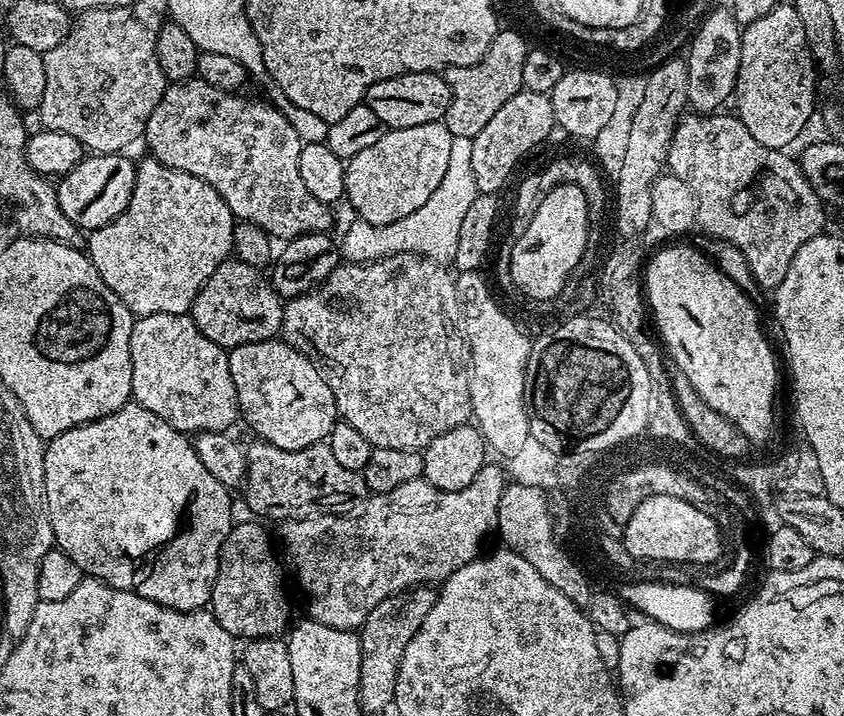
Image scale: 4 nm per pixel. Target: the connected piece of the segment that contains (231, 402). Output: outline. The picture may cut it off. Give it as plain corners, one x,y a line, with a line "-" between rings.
150,314
142,316
132,321
132,333
130,334
130,362
132,363
132,400
140,404
146,410
158,414
170,426
174,426
179,432
185,434
195,434
198,432
228,432
231,424
238,420
240,403
234,390
234,378
230,378
230,362
228,361
228,352
220,348
198,326
193,322
191,315
185,314

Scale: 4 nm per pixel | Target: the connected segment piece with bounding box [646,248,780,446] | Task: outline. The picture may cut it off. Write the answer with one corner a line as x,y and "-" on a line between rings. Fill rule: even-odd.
664,248
646,264
646,304
658,336
660,331
659,339
667,355
670,360
672,355
675,367
690,378
690,386
702,394
702,400
712,410
718,410
718,414
734,422
734,426
746,434
749,445
760,446
763,440
770,439
772,427
776,424
780,372
776,369
776,356
760,329
760,316
751,298
702,253
692,248

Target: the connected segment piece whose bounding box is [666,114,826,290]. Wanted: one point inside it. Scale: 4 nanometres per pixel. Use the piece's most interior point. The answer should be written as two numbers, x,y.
755,198

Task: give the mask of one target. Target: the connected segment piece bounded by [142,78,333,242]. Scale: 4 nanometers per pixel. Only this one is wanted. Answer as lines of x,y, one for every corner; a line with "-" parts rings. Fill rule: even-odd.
199,78
169,83
164,89
158,106
154,106
154,114
150,114
142,137
143,143
148,143
148,148
152,151
149,152
151,159
162,162
174,170
182,170
183,172
194,174
194,178
202,178
202,182
214,186
214,190
218,190
218,194
222,194
226,206
230,206
233,217
237,221
245,220
251,224
262,226
262,230
266,230
268,235
273,238
281,236
281,241
287,242
293,240
295,236
301,236
307,232
328,232
331,229
333,209
329,205
318,202
318,198
314,198
314,194
310,194
306,190
305,184
302,183
302,174
298,174
298,154
302,147
299,130
274,105
267,104
264,100
251,100
248,96
240,95
244,94
227,92
218,86
210,86
210,82

